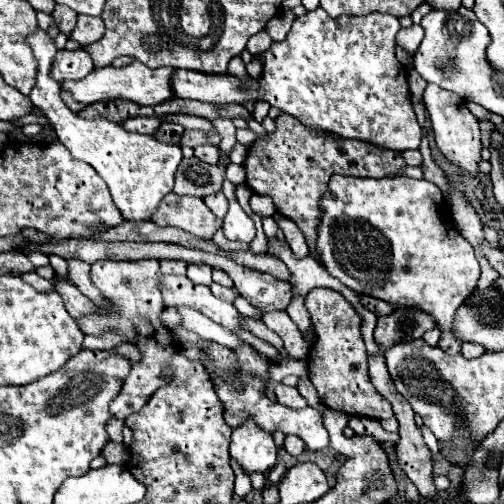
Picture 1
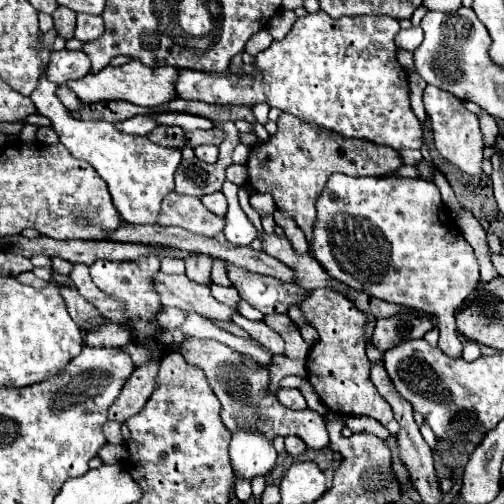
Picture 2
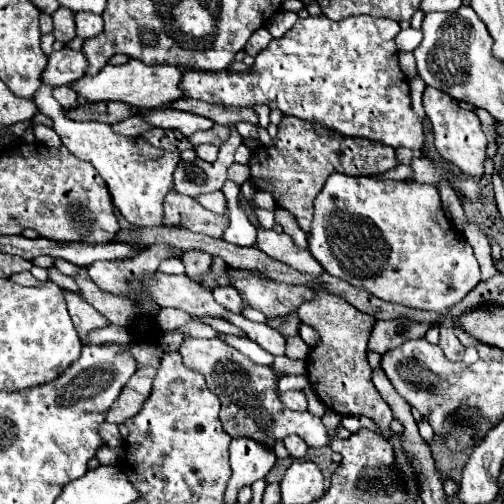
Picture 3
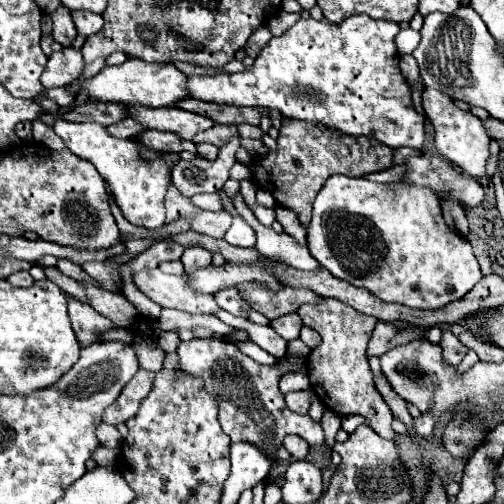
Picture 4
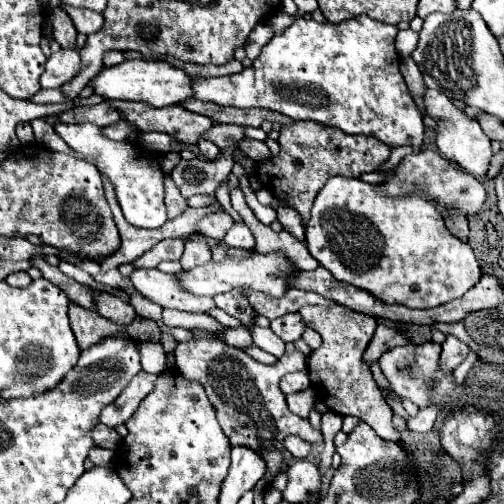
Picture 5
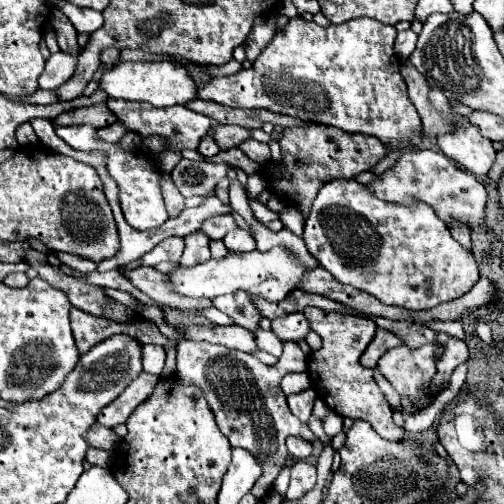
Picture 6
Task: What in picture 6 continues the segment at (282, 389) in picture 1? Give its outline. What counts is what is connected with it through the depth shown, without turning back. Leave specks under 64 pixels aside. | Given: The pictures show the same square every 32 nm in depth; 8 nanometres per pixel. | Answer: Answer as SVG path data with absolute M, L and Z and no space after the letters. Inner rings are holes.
M308 388L304 392L298 392L298 398L288 398L288 406L292 410L292 414L296 418L300 418L300 422L308 424L308 418L312 414L312 406L314 406L314 400L316 400L316 390L314 388Z

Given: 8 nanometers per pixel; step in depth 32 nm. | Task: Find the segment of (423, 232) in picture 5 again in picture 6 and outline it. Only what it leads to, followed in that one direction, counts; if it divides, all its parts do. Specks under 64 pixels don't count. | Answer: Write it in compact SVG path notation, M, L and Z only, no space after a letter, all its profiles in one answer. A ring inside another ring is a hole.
M330 180L320 188L312 202L310 216L302 234L308 252L342 284L354 286L382 304L400 306L406 310L428 310L442 302L464 296L478 282L478 266L474 256L464 250L452 236L446 224L436 216L428 204L398 206L378 200L356 180Z

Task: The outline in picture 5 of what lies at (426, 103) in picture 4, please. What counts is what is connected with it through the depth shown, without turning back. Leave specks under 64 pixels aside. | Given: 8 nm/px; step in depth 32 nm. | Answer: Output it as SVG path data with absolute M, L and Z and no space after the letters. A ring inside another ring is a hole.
M428 90L426 92L426 108L432 116L440 118L438 134L436 134L436 144L438 150L444 158L456 162L462 170L474 174L474 176L484 176L488 172L490 160L492 160L492 146L490 140L484 136L480 124L476 120L470 120L466 114L462 114L448 96L444 96L440 90Z

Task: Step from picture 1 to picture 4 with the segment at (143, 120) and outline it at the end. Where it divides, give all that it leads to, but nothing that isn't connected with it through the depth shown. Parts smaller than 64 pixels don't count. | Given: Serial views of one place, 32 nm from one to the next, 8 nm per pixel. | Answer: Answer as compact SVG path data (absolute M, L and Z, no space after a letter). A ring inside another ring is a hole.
M124 118L124 120L108 126L108 132L112 132L112 136L116 136L116 138L134 138L134 136L140 136L144 132L144 128L136 120Z

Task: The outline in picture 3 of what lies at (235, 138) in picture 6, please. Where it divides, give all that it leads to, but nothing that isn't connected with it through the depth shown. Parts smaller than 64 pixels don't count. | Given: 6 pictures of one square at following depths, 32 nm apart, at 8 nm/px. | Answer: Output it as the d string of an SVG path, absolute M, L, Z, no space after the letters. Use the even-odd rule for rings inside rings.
M214 124L210 130L196 132L194 136L190 136L190 142L192 142L194 146L200 146L200 144L214 144L214 146L222 146L228 138L230 138L230 128L228 128L228 126Z

